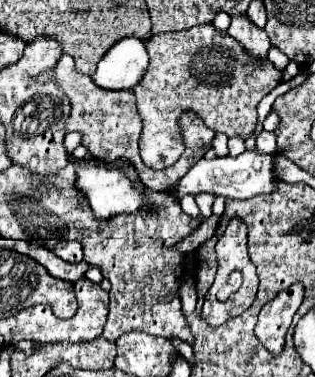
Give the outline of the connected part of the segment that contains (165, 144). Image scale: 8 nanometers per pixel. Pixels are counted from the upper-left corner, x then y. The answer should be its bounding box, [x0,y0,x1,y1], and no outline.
[134,23,282,169]

